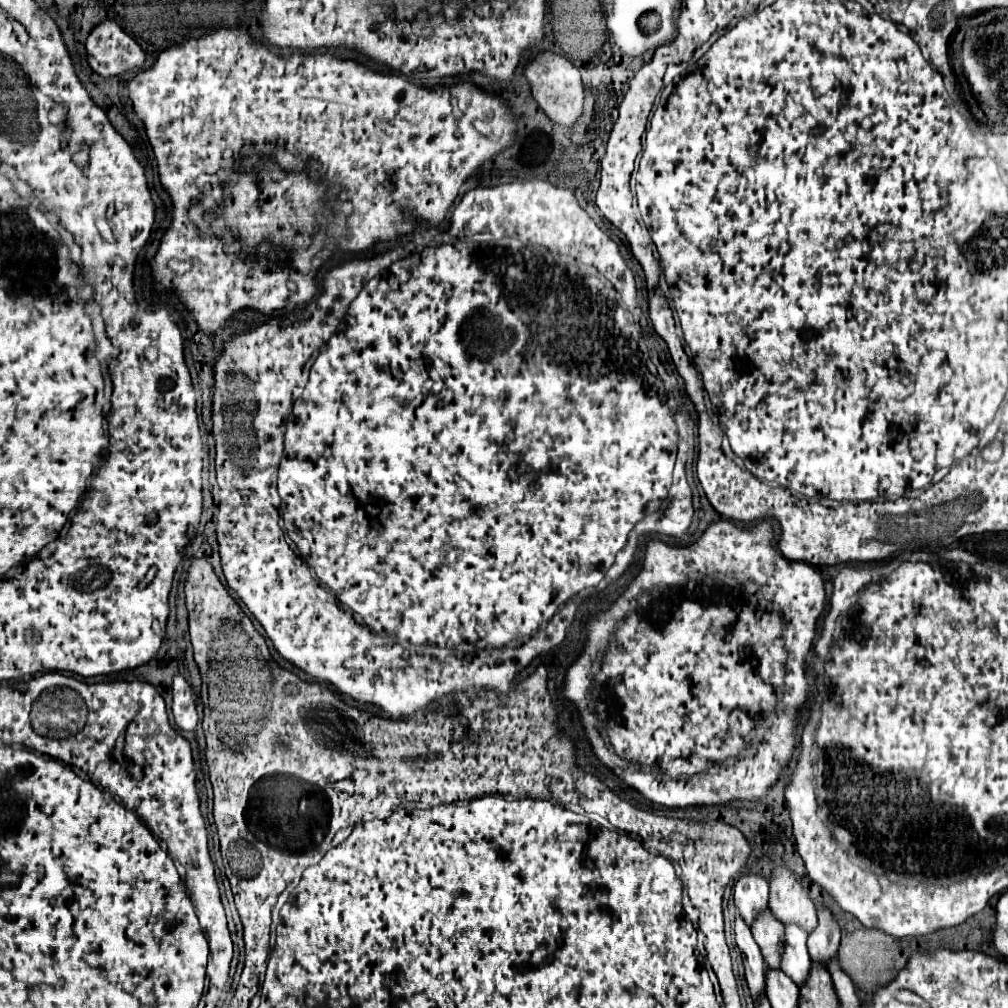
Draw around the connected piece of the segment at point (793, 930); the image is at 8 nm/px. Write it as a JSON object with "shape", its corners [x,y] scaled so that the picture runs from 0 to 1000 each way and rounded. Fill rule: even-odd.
{"shape":[[[780,918],[780,938],[776,947],[776,963],[788,971],[792,979],[796,979],[804,967],[804,947],[800,939],[800,926],[790,918]]]}

